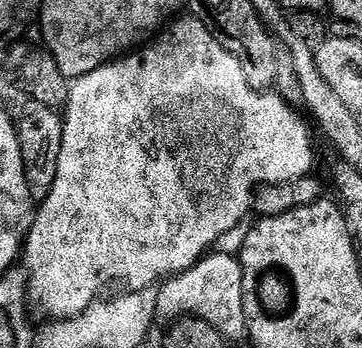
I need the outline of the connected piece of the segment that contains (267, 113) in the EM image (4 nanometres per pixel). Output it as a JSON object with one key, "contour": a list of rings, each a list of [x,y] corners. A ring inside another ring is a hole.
{"contour":[[[194,17],[186,18],[176,18],[170,26],[160,30],[156,43],[148,42],[122,57],[116,57],[104,67],[93,69],[93,73],[85,73],[85,77],[71,83],[69,102],[63,115],[63,140],[61,157],[57,161],[57,181],[53,181],[49,197],[38,204],[21,252],[21,263],[27,272],[30,302],[36,312],[39,310],[41,314],[48,315],[48,320],[68,319],[81,313],[104,294],[103,287],[111,287],[114,283],[119,289],[145,291],[162,283],[164,279],[179,275],[208,254],[218,244],[220,237],[229,233],[229,229],[248,218],[247,211],[249,215],[260,185],[291,183],[297,177],[305,177],[316,170],[315,147],[311,144],[308,120],[302,114],[299,116],[295,112],[298,110],[274,90],[253,89],[253,85],[245,81],[245,73],[241,70],[237,57],[233,57],[233,53],[226,51],[215,40],[213,33],[209,33],[203,22]]]}

